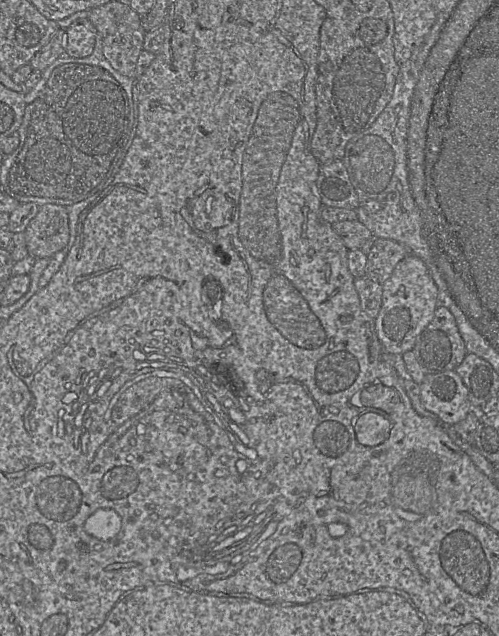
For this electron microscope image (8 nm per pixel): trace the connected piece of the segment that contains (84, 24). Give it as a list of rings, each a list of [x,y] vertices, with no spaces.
[[[88,18],[76,20],[65,33],[65,55],[74,58],[90,56],[96,44],[96,28]]]

